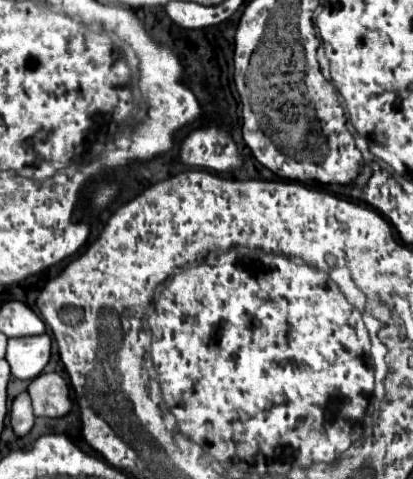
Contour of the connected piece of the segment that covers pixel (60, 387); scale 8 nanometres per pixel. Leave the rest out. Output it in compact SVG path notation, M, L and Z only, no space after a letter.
M41 373L29 385L29 395L37 417L65 417L73 403L69 399L69 387L57 373Z

